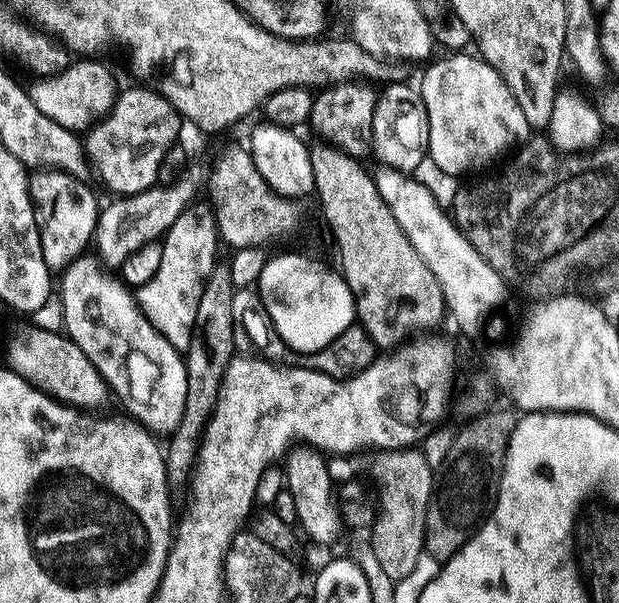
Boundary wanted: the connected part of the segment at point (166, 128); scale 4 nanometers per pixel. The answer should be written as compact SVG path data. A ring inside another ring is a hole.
M137 85L119 90L114 103L110 110L93 124L84 135L84 154L98 170L98 179L107 187L108 190L114 191L115 196L135 195L141 191L146 191L159 182L158 170L164 155L168 149L179 142L184 120L178 114L176 108L167 101L165 97L158 94L157 91L146 85Z

